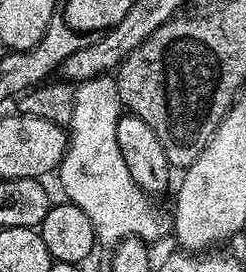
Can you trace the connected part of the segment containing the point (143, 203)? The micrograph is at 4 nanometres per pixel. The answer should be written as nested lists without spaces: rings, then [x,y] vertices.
[[[98,74],[75,86],[73,100],[73,116],[69,123],[69,141],[63,162],[57,171],[59,186],[63,189],[62,197],[71,202],[85,216],[89,216],[89,224],[93,224],[95,236],[100,247],[114,248],[126,238],[139,238],[142,242],[154,244],[163,233],[168,233],[169,218],[154,206],[152,195],[146,194],[133,180],[129,167],[121,156],[121,148],[117,148],[117,120],[121,117],[121,103],[117,84],[111,74]]]

